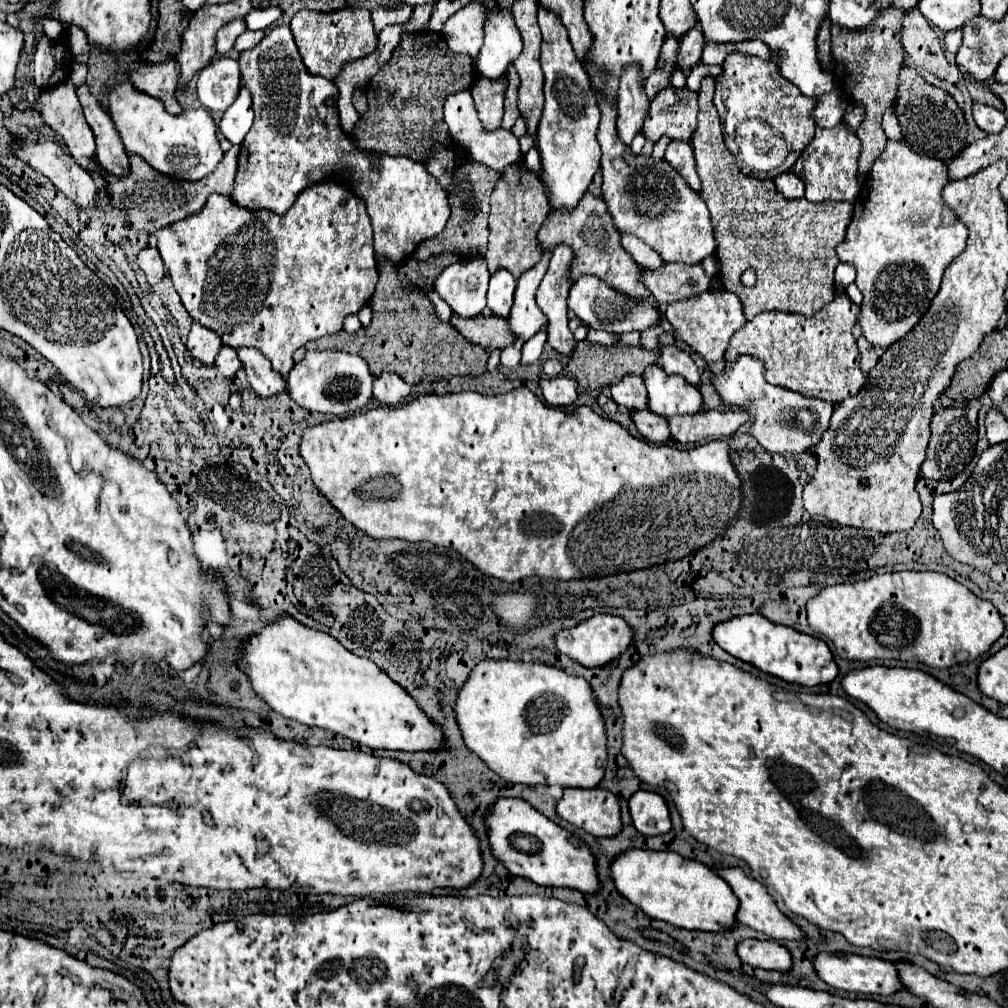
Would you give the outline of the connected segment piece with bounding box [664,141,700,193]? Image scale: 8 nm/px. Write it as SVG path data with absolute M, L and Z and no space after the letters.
M672 141L666 149L664 159L686 179L690 189L694 189L696 193L700 191L700 179L696 173L696 161L694 161L694 153L692 153L690 143Z

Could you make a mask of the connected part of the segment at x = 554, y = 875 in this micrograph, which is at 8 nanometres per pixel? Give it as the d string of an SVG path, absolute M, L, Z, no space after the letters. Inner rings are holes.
M498 799L494 815L486 819L490 829L490 845L494 855L508 867L512 875L526 877L536 885L546 887L568 887L582 893L598 893L600 879L596 871L596 857L590 847L574 833L562 829L546 815L538 813L522 799ZM514 837L524 837L526 849L514 845Z

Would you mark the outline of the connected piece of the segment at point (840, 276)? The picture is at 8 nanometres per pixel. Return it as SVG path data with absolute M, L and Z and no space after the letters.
M838 263L834 281L836 281L836 285L838 285L840 289L846 289L850 283L854 283L854 277L856 277L856 269L854 269L852 265L848 265L848 263Z

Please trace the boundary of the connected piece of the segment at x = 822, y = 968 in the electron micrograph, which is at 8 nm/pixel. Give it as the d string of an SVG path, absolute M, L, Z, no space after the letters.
M820 953L814 959L814 969L820 975L822 981L826 981L830 987L834 989L844 989L844 991L854 991L854 993L864 993L864 995L894 995L896 991L900 991L904 985L898 977L898 969L882 959L876 957L862 957L862 955L844 955L844 959L840 957L840 953Z

